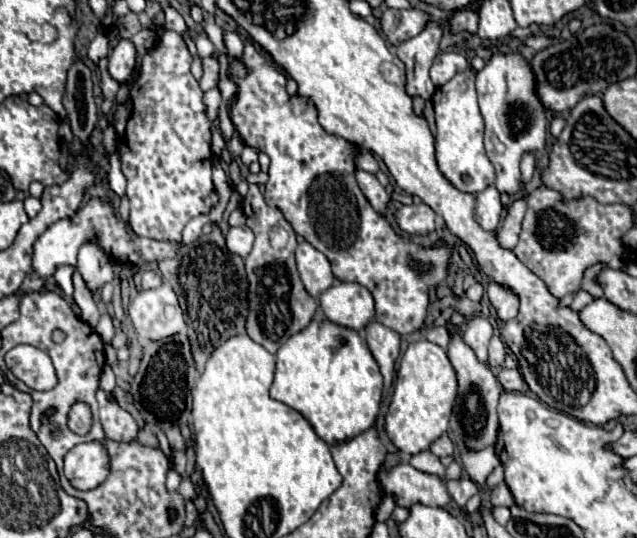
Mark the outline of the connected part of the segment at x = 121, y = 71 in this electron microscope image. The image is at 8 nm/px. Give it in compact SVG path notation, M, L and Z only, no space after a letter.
M119 40L119 44L113 48L109 56L109 76L117 80L119 84L127 82L135 68L135 46L131 40Z

